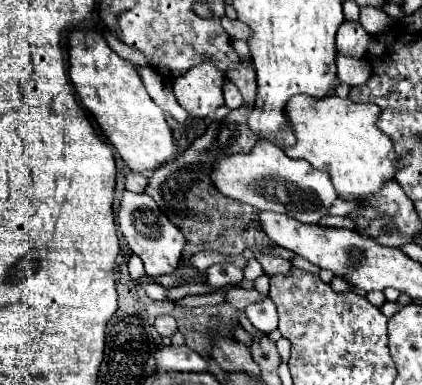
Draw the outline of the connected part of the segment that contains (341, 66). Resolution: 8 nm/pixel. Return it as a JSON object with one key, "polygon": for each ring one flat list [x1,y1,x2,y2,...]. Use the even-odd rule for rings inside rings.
{"polygon":[[336,55,336,75,342,83,348,83,350,87,362,85,366,83,366,79,370,79,370,63,366,63,366,59]]}

